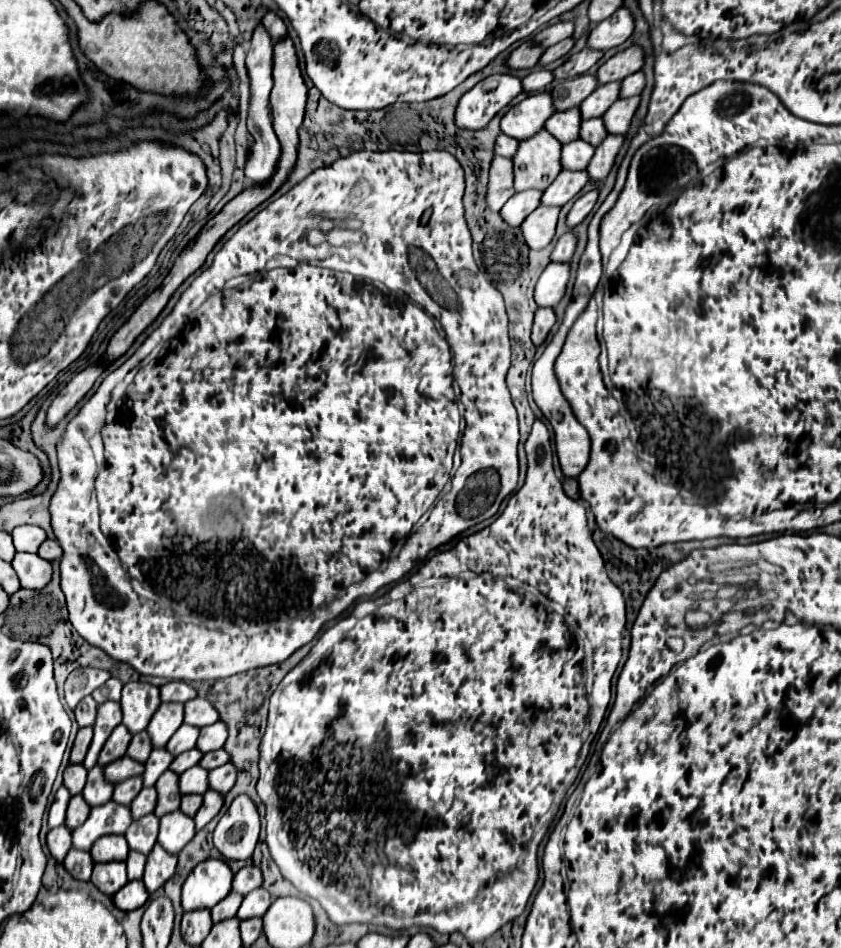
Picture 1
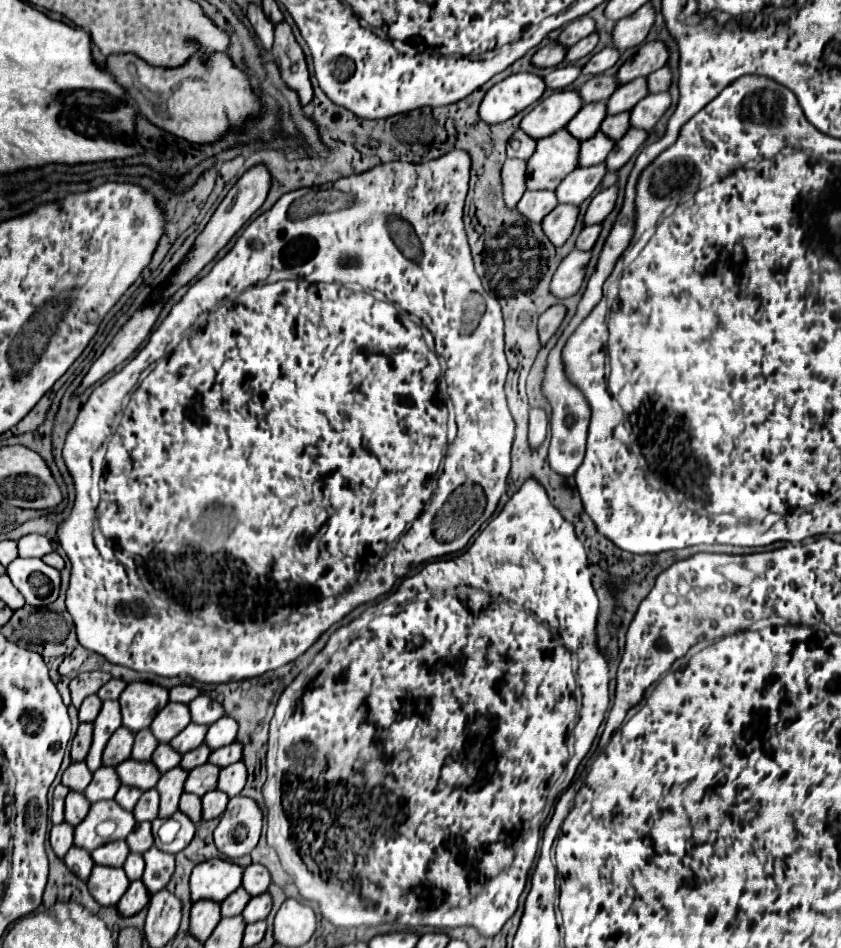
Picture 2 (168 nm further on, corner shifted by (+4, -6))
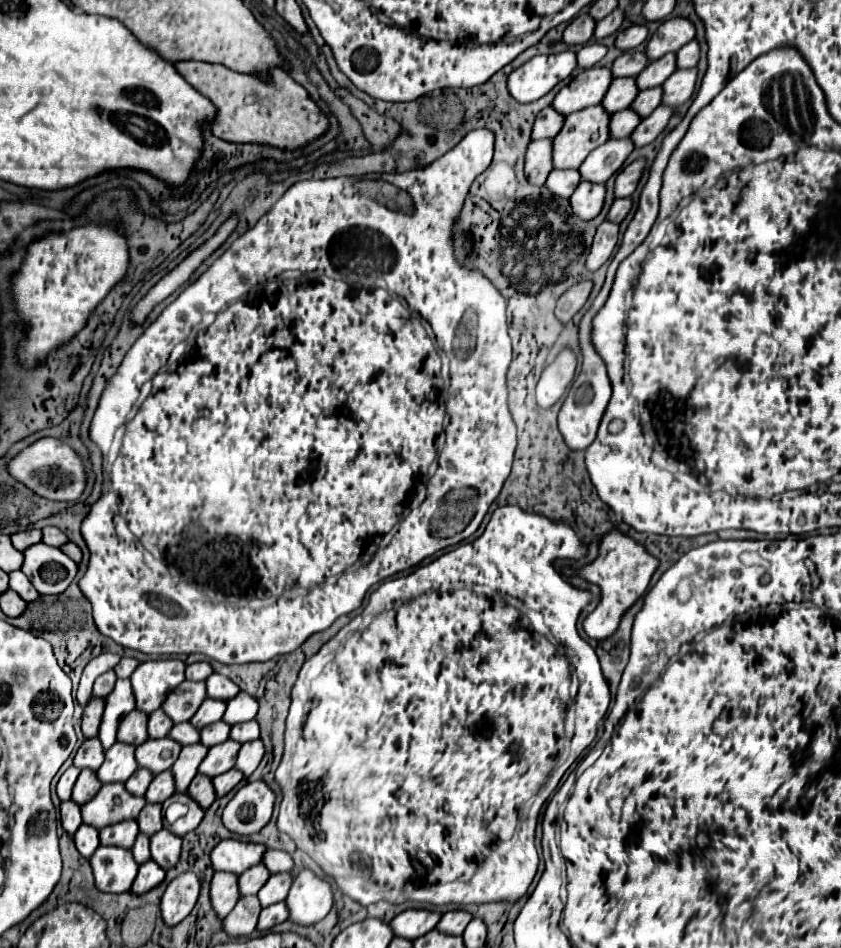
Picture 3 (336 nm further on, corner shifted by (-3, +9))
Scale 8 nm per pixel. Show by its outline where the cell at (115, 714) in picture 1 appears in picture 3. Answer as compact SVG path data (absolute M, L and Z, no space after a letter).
M117 679L115 689L105 697L105 713L99 727L99 739L105 751L117 741L115 739L117 727L121 719L133 709L135 709L135 695L133 695L129 679Z

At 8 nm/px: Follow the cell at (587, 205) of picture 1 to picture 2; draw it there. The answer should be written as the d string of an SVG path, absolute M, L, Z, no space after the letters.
M610 186L602 192L598 192L592 202L588 204L586 208L586 214L584 214L584 224L600 224L608 214L610 210L614 208L614 202L616 202L616 194L618 194L618 188L616 186Z

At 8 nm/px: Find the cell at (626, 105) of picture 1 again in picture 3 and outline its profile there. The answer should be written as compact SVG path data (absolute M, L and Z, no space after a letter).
M677 69L665 83L663 83L663 103L665 105L683 105L695 91L699 69Z

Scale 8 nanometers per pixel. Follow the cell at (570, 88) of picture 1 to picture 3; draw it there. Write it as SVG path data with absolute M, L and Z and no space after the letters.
M627 51L613 63L615 77L637 77L649 63L649 57L643 51Z

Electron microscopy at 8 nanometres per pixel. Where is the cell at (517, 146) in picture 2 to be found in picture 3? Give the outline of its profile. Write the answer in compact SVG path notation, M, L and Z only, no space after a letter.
M553 107L543 109L535 119L531 139L547 139L547 137L553 139L555 133L559 133L559 129L563 127L563 121L565 121L565 115L561 115Z

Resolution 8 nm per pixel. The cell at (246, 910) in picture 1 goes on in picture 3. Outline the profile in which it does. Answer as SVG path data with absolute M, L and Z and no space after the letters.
M275 873L275 875L271 875L269 881L263 885L263 889L259 891L261 907L269 907L273 903L285 901L291 885L293 885L293 875L291 873Z

